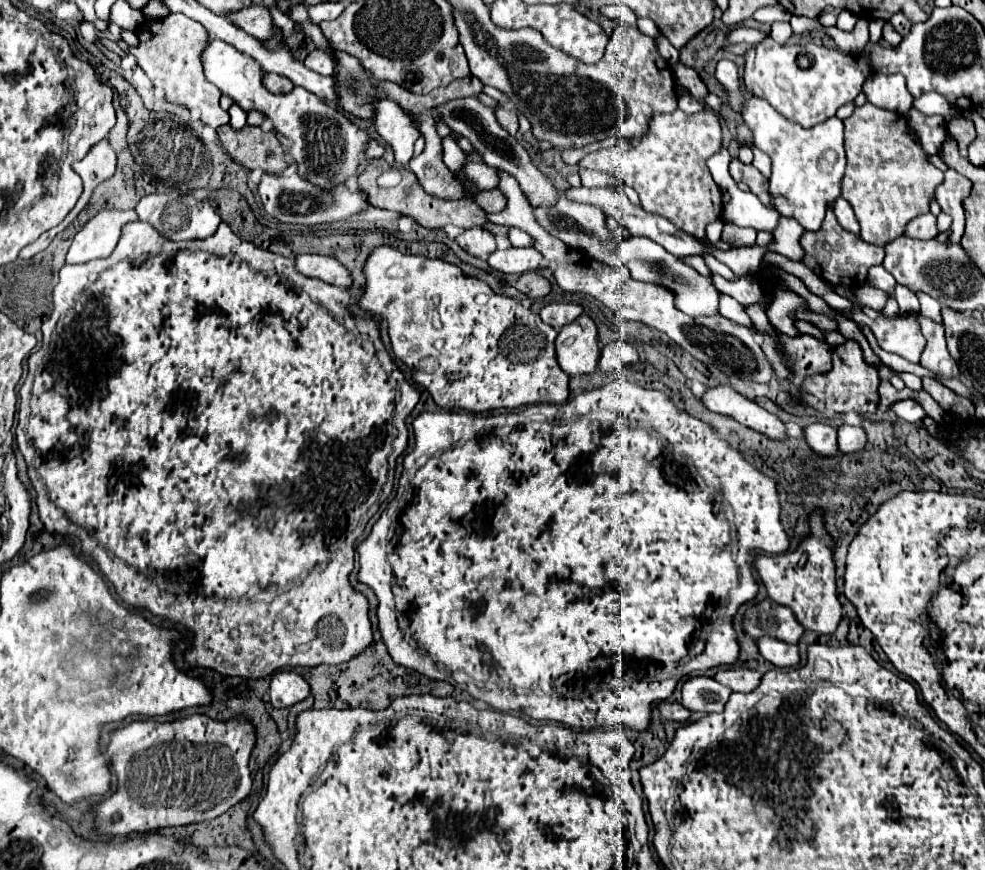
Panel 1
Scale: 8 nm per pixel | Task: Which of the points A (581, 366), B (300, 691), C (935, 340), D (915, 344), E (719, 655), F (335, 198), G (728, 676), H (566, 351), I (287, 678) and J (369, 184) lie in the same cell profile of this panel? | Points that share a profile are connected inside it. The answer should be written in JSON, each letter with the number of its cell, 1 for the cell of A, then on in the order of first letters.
{"A":1,"B":2,"C":3,"D":4,"E":5,"F":6,"G":7,"H":1,"I":2,"J":8}

